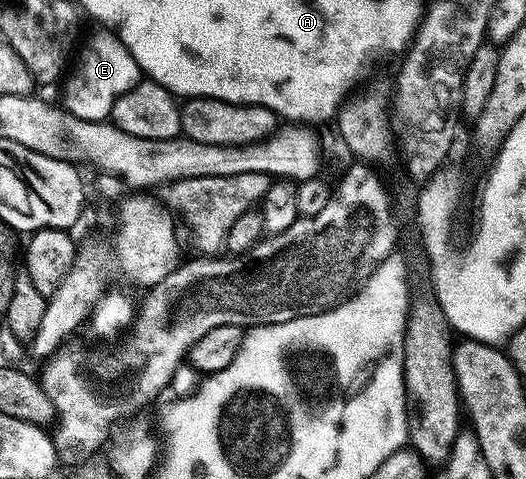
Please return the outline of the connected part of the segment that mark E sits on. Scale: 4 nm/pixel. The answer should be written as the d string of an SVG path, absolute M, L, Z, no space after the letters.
M98 29L98 32L83 45L82 52L80 51L81 47L77 52L77 55L79 54L78 64L76 64L75 67L73 64L73 66L69 68L68 74L61 84L61 86L63 85L62 99L60 98L61 106L84 121L96 121L100 123L109 120L110 110L116 105L116 101L120 97L124 97L124 93L128 93L132 90L143 78L142 70L136 65L136 57L132 57L132 53L128 53L124 41L120 41L118 36L110 29Z

